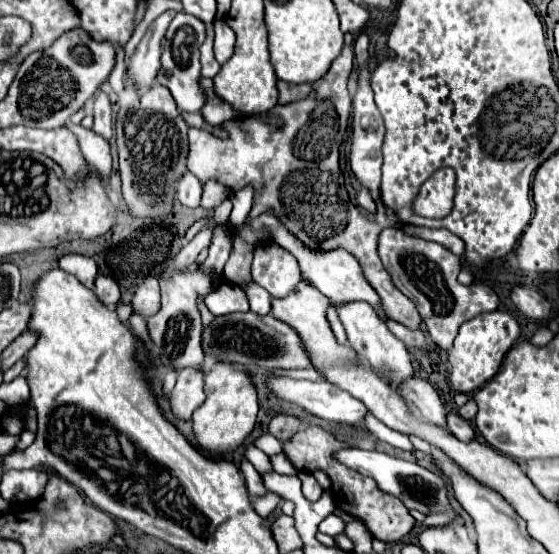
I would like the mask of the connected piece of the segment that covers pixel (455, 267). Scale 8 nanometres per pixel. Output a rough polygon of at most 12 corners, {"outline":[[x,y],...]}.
{"outline":[[390,227],[378,255],[438,349],[498,309],[490,287],[458,283],[460,259]]}

